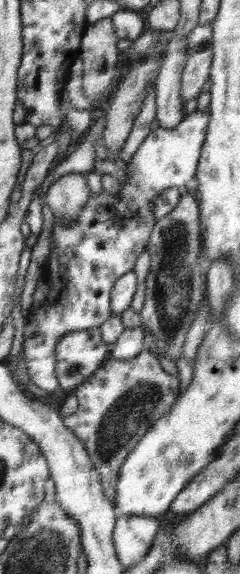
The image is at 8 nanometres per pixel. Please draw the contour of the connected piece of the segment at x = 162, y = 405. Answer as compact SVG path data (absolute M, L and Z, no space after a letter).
M107 360L98 370L71 392L78 398L78 409L64 417L64 426L80 438L88 450L92 466L99 472L104 496L114 502L115 486L122 463L141 436L168 410L179 396L180 379L168 374L159 362L118 362Z

